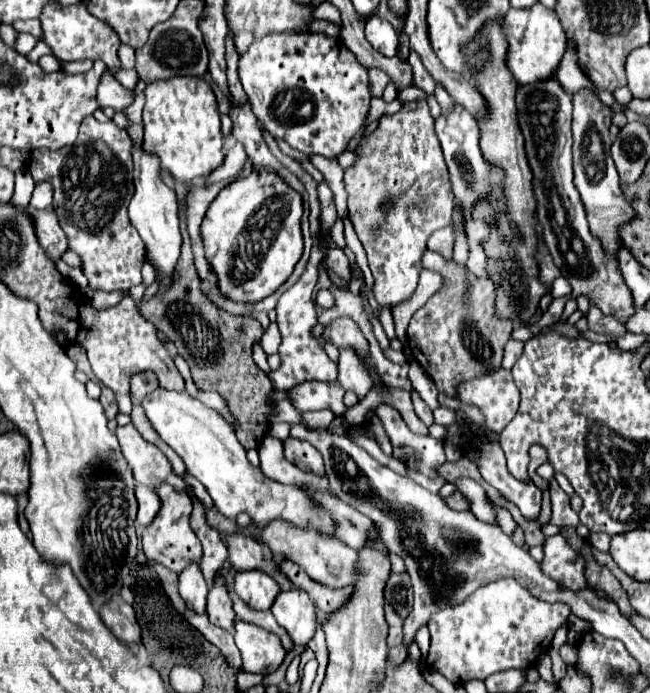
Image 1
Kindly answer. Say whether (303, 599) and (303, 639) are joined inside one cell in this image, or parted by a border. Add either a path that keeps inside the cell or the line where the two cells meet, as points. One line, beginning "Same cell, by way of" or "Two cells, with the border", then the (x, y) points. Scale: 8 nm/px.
Same cell, by way of (303, 619)

